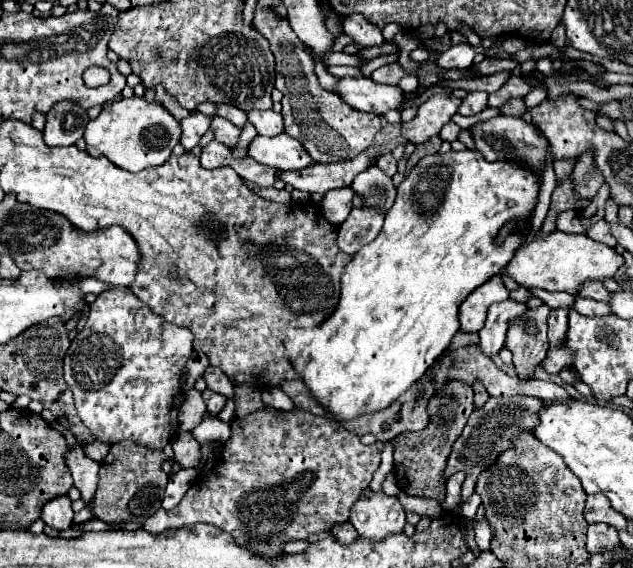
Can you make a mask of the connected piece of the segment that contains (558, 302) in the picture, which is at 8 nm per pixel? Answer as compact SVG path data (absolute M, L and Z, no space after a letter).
M531 288L531 292L533 292L533 296L541 298L551 308L567 308L567 310L573 310L573 306L575 306L575 298L571 294L545 292L545 290L539 290L539 288Z

